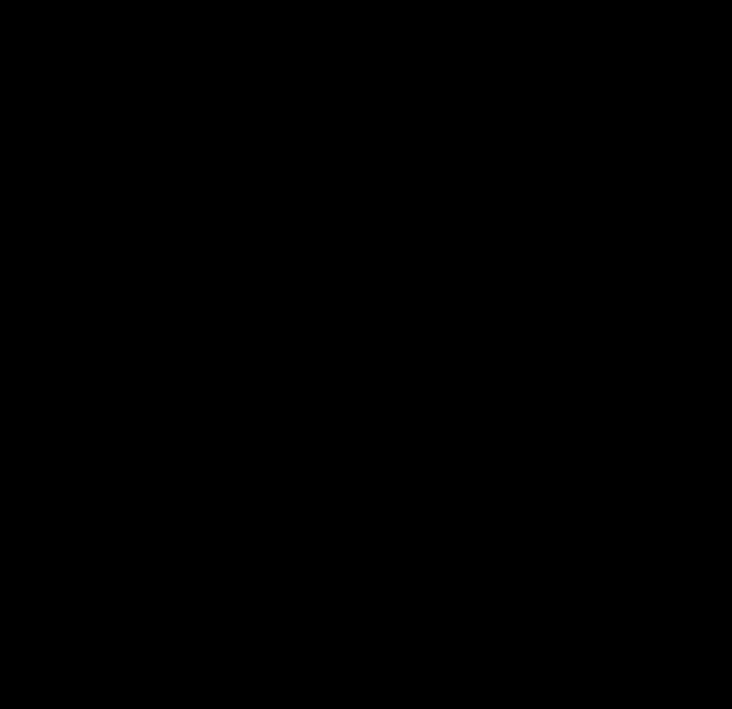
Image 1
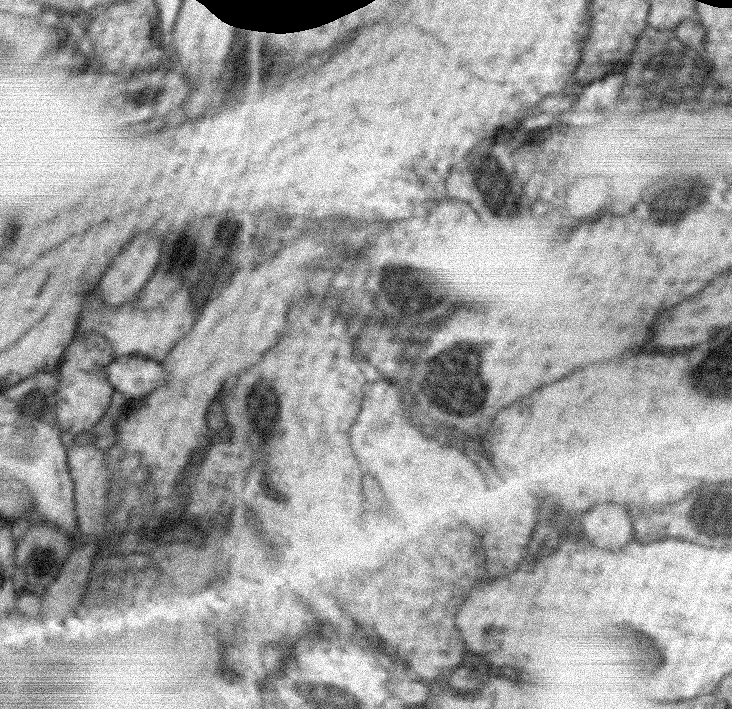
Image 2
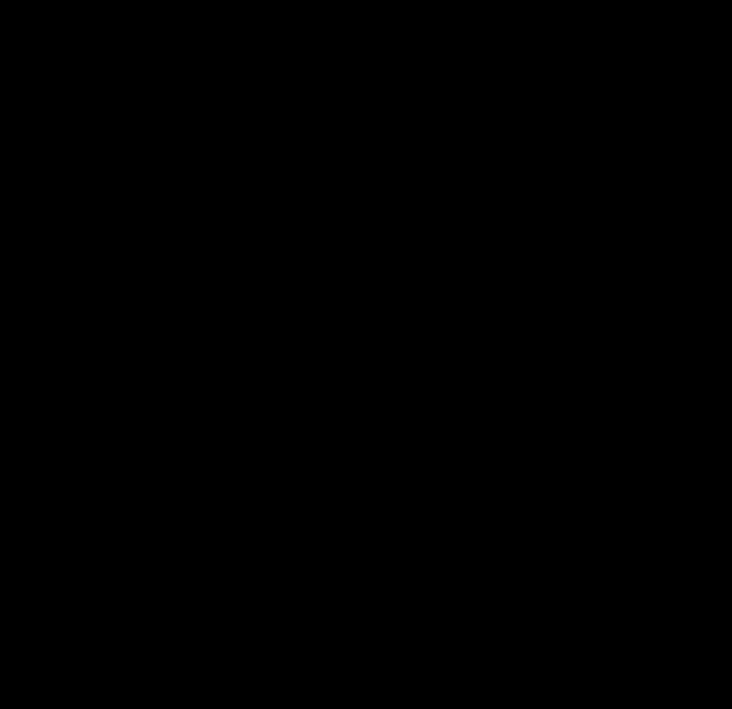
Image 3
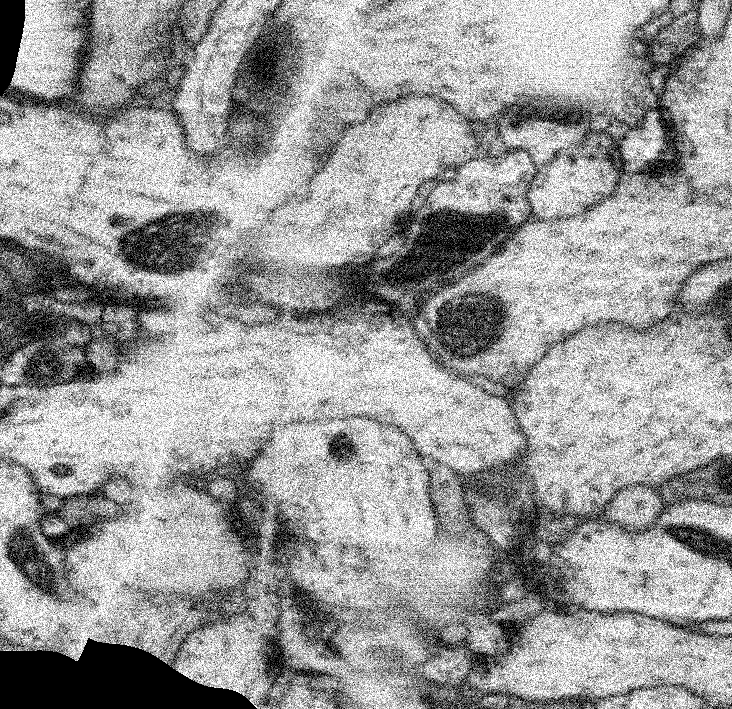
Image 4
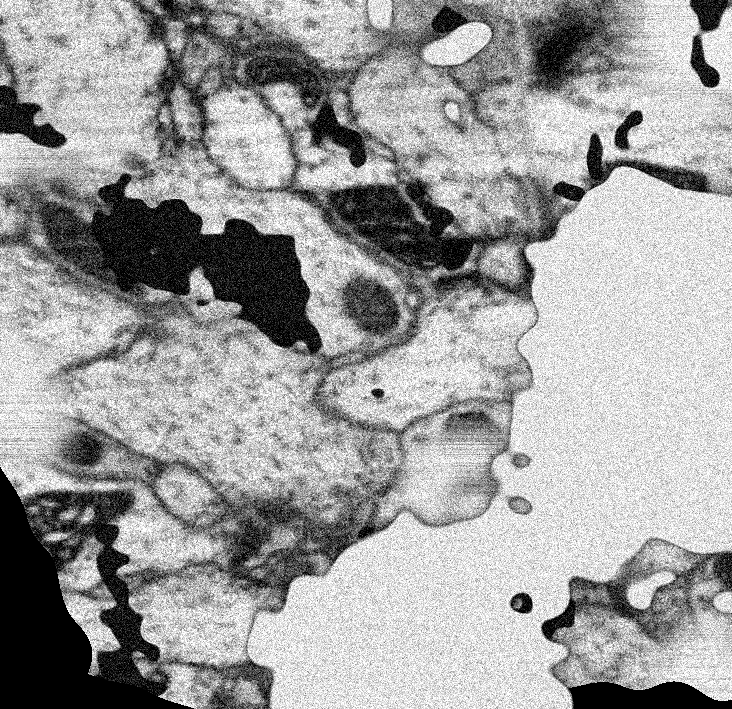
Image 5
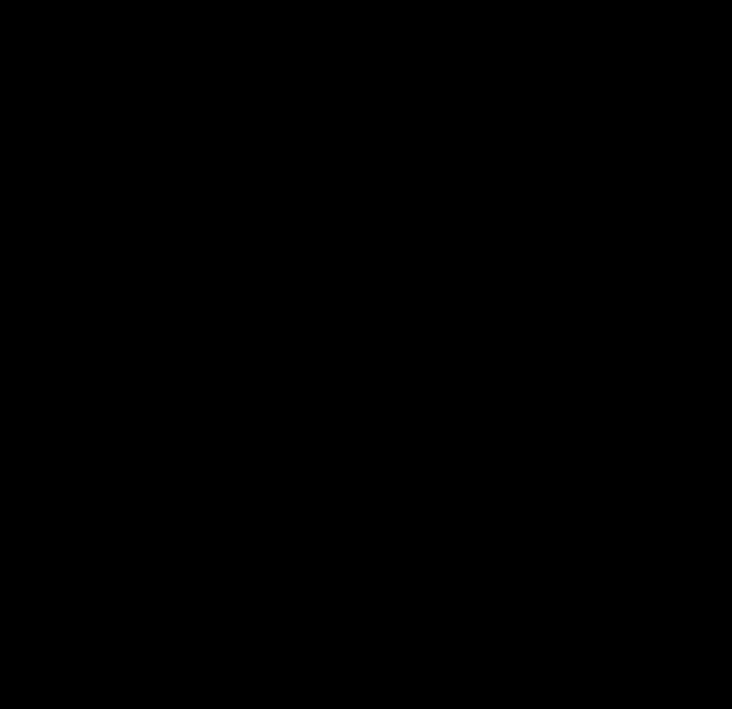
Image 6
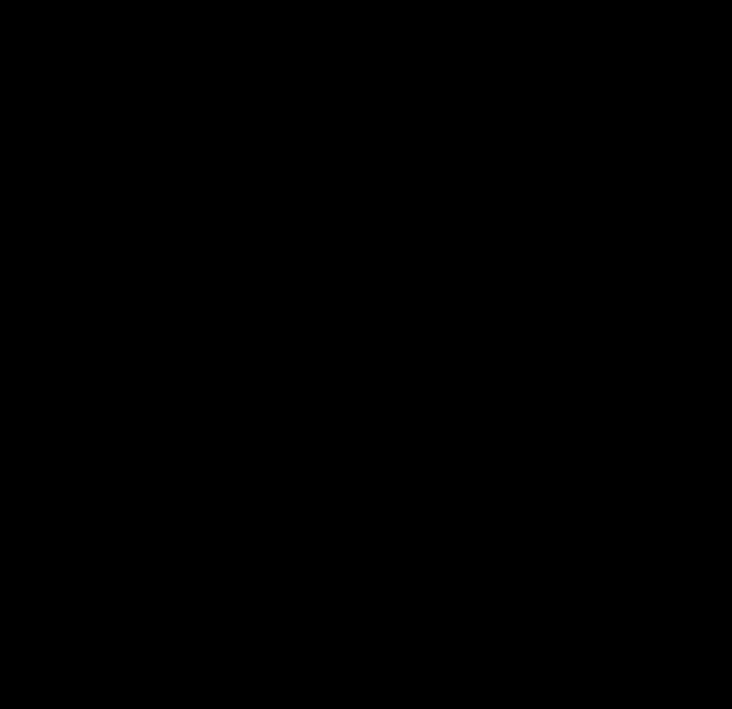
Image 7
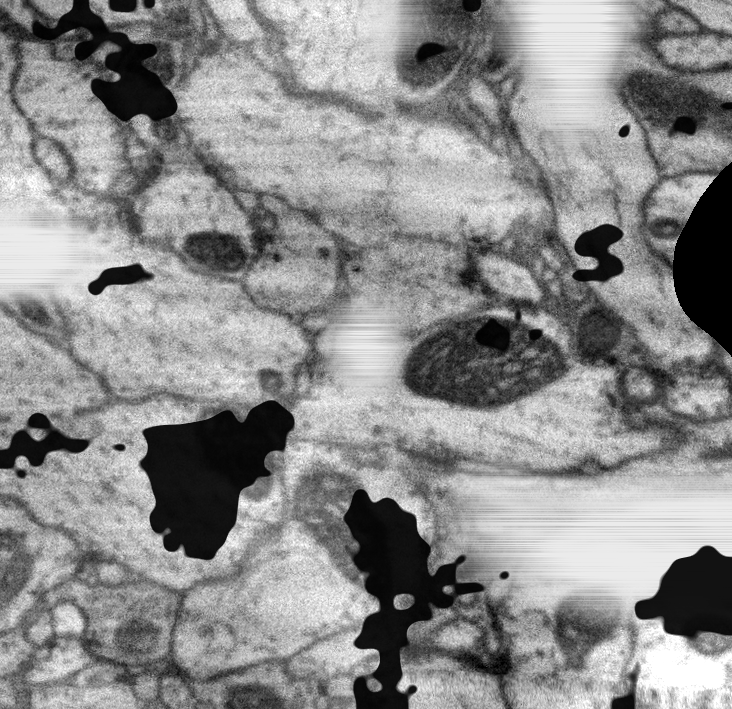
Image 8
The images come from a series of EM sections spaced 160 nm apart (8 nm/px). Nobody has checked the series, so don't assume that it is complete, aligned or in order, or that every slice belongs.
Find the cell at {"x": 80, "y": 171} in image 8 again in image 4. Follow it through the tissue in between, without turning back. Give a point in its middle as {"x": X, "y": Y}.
{"x": 585, "y": 176}

